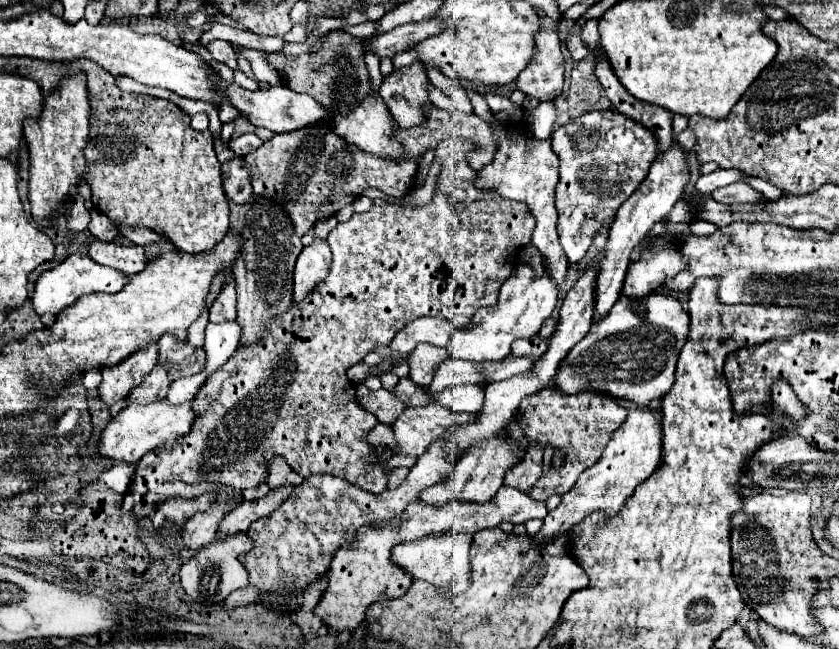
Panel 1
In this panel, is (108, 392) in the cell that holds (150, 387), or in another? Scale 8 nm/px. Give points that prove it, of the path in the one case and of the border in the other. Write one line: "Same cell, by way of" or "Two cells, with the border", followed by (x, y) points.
Two cells, with the border (127, 398), (130, 392), (136, 386), (139, 386), (139, 383), (142, 383), (146, 374), (149, 374), (154, 369), (155, 363), (158, 363), (160, 360)

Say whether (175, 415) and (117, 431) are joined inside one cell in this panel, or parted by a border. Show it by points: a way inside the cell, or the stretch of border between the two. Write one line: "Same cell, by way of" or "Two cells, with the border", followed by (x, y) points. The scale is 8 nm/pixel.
Same cell, by way of (146, 426)

